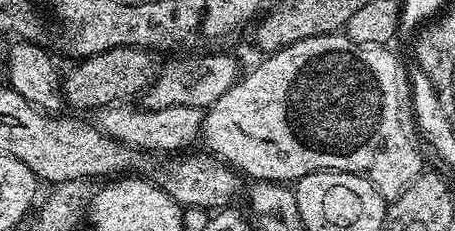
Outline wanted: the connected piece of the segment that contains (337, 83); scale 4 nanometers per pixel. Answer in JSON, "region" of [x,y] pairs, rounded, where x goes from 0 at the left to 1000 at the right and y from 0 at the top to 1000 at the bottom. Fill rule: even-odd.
{"region":[[[736,139],[684,165],[662,165],[659,177],[622,199],[618,216],[600,221],[591,242],[578,251],[585,255],[552,320],[549,307],[534,316],[523,359],[501,398],[492,398],[492,416],[484,416],[484,433],[475,433],[475,450],[466,450],[451,481],[440,615],[442,628],[448,623],[462,645],[455,654],[481,701],[497,706],[499,719],[521,736],[543,775],[613,797],[653,792],[655,775],[692,753],[699,736],[745,736],[758,753],[793,753],[815,775],[822,810],[851,866],[877,857],[908,797],[912,771],[930,749],[927,641],[932,645],[932,632],[923,610],[919,541],[905,519],[899,329],[892,320],[890,281],[877,268],[857,208],[782,190],[782,173],[760,160],[758,143]]]}

